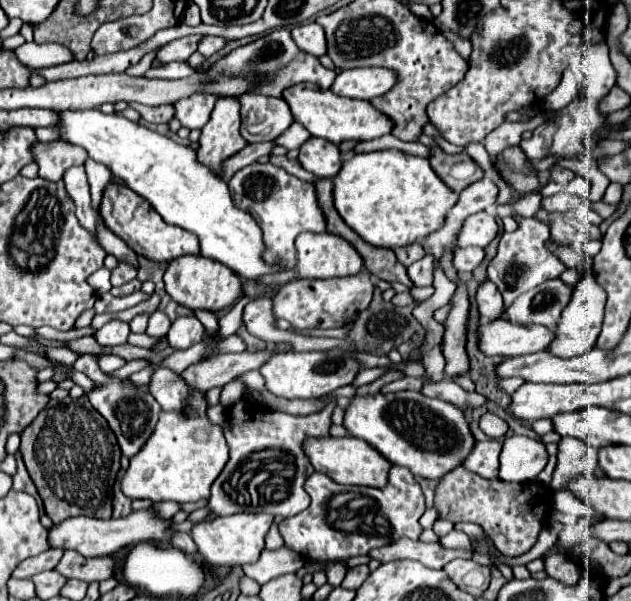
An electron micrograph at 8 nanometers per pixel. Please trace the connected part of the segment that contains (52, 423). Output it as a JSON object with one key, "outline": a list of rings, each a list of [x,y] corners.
{"outline":[[[87,396],[49,400],[45,410],[21,432],[19,452],[53,524],[75,516],[111,518],[111,490],[121,450],[107,420],[89,404]]]}

